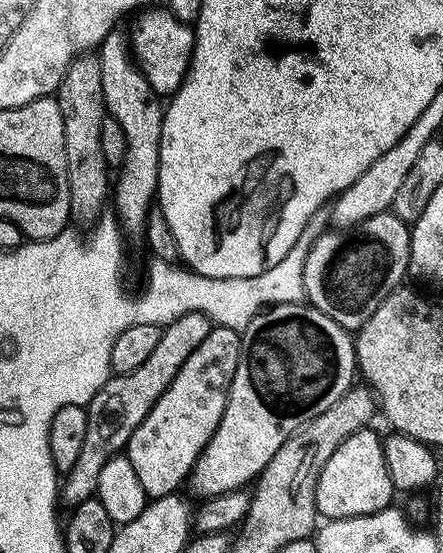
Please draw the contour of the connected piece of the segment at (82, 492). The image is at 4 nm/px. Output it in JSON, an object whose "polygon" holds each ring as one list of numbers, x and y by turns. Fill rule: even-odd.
{"polygon":[[192,311,165,325,154,351,136,370,124,375,111,375,86,405,85,440,72,469,62,480,62,500,71,506,91,501,96,495,98,477,112,456,119,455,129,442,130,435,145,420,154,402,165,393,178,374,183,362,205,341,214,325,204,312]]}

